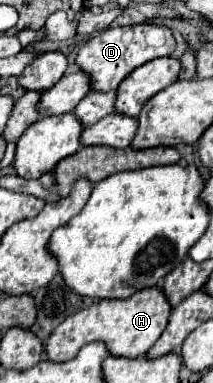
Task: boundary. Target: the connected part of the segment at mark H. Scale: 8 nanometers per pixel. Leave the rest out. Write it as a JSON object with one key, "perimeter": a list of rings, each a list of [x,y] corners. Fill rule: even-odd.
{"perimeter":[[[159,286],[145,288],[135,292],[133,296],[125,300],[115,300],[115,298],[105,298],[89,308],[83,308],[69,318],[65,318],[51,334],[47,342],[47,358],[55,362],[65,362],[77,356],[77,352],[89,344],[89,342],[105,342],[109,348],[109,354],[113,356],[127,356],[127,358],[137,358],[145,356],[149,348],[157,342],[157,338],[163,334],[169,314],[171,314],[171,304],[165,300],[165,292]]]}

